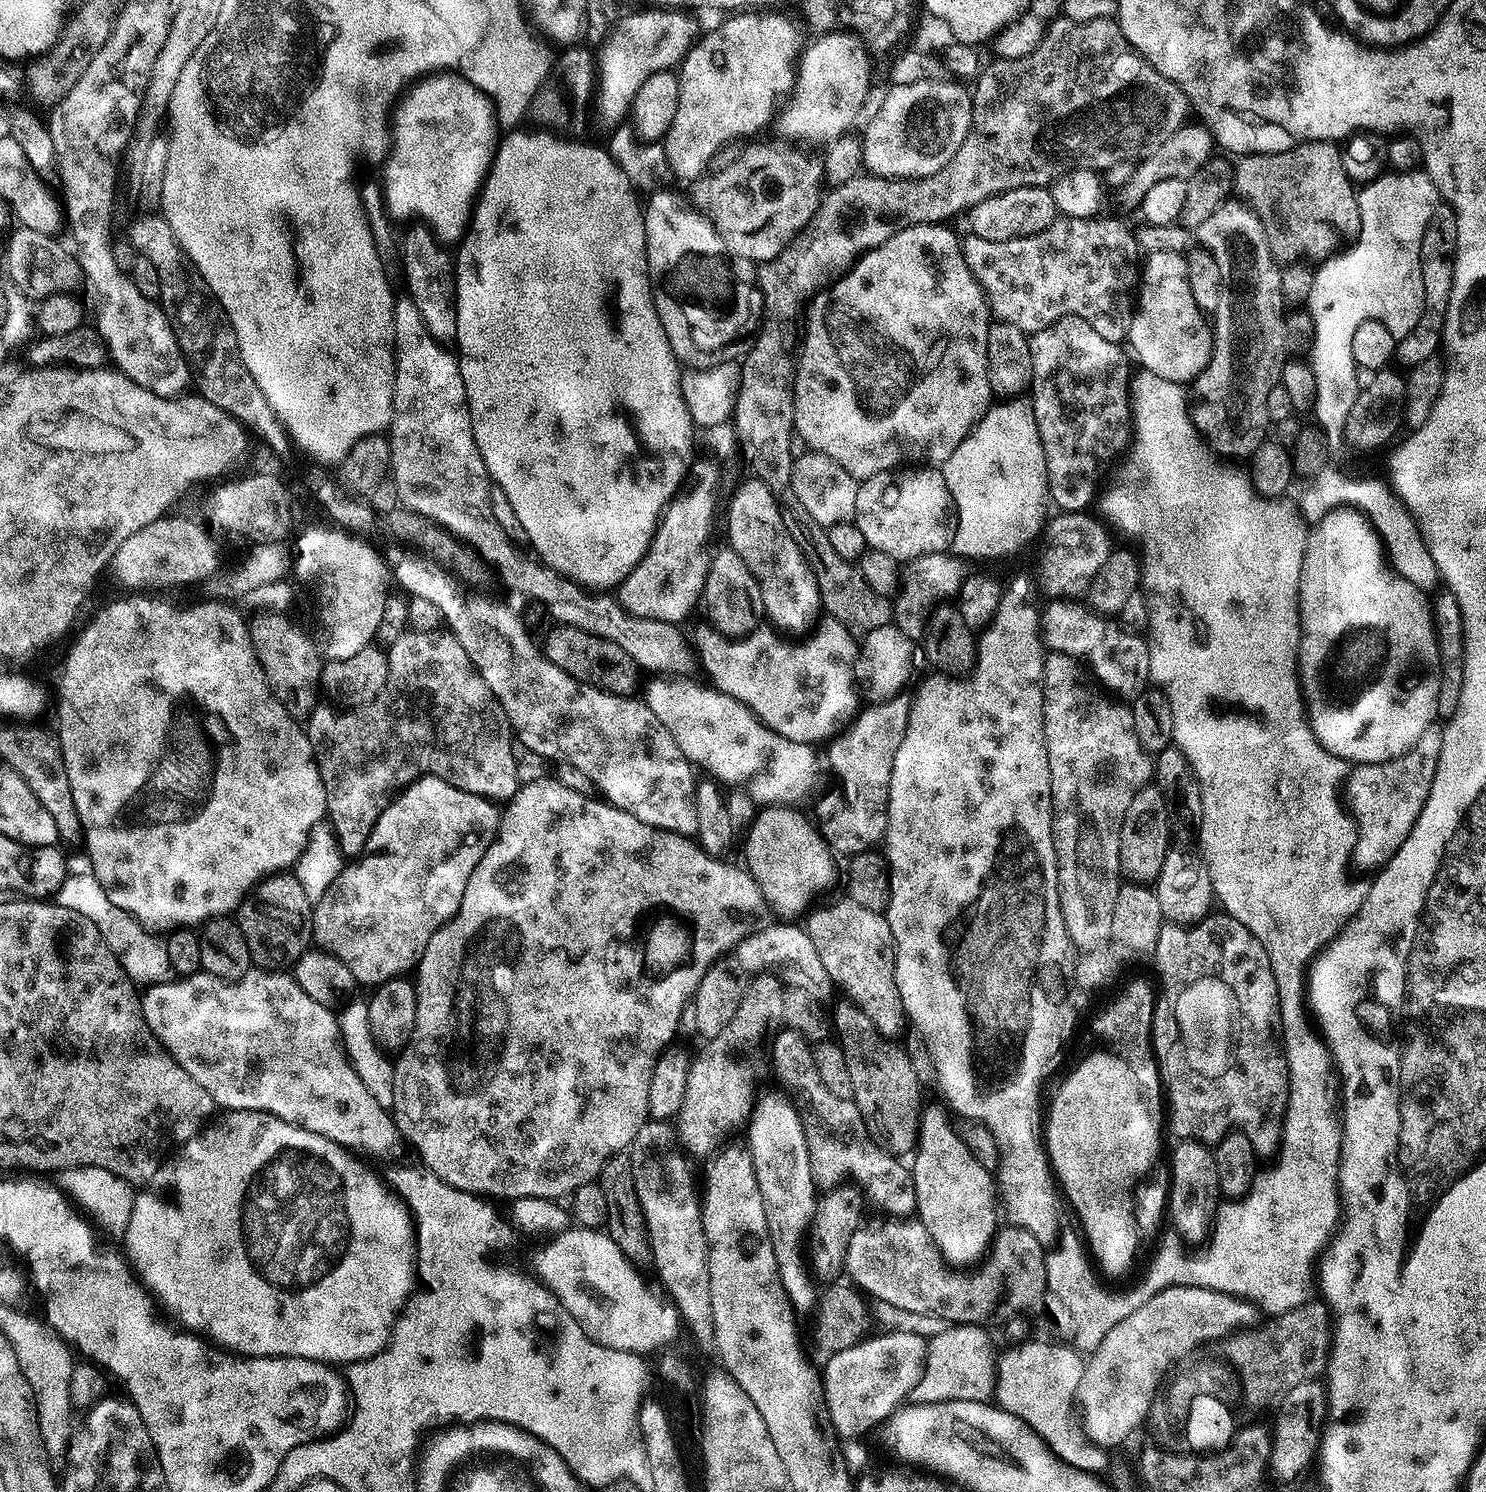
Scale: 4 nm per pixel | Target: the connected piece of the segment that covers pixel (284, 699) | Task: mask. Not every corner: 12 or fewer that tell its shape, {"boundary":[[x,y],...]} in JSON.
{"boundary":[[283,613],[248,623],[278,702],[297,720],[318,702],[322,658]]}

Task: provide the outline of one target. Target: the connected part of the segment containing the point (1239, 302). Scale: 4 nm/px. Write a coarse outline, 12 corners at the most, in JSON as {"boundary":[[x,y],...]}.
{"boundary":[[1255,210],[1198,232],[1222,298],[1190,417],[1217,457],[1269,439],[1286,359],[1281,265]]}

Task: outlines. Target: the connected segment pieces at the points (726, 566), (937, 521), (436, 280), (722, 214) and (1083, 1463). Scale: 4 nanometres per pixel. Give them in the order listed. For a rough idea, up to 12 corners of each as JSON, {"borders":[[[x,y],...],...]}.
{"borders":[[[742,554],[708,562],[702,608],[729,638],[765,619],[762,590]],[[943,471],[860,484],[854,522],[897,562],[952,547]],[[424,222],[404,232],[407,295],[435,340],[456,338],[454,260]],[[756,144],[702,208],[733,257],[774,259],[814,218],[826,164]],[[1034,1341],[997,1359],[997,1405],[1069,1469],[1105,1471],[1076,1415],[1081,1353]]]}

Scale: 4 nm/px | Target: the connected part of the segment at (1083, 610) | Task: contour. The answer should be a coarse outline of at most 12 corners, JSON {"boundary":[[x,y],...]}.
{"boundary":[[1079,599],[1040,615],[1048,652],[1117,697],[1150,684],[1149,641]]}

